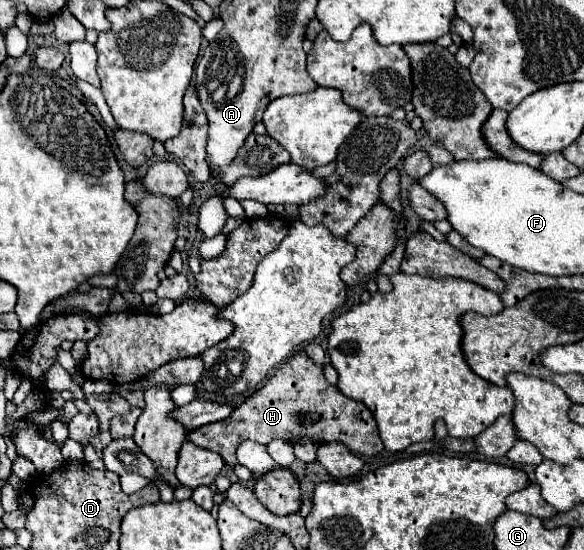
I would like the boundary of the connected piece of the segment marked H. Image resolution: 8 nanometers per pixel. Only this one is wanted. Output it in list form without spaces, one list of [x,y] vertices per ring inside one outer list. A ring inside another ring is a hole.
[[[300,350],[296,352],[288,362],[284,362],[274,376],[252,396],[248,396],[226,420],[212,422],[206,426],[200,426],[188,434],[188,440],[194,442],[200,448],[218,452],[226,464],[236,464],[236,450],[240,442],[244,440],[256,440],[258,444],[268,444],[270,440],[286,440],[286,442],[298,442],[298,440],[310,440],[314,444],[324,442],[342,442],[352,452],[360,456],[374,456],[382,452],[382,442],[378,438],[378,428],[374,414],[364,408],[362,402],[352,400],[344,396],[338,386],[328,384],[324,378],[322,366],[314,364],[312,358]],[[298,412],[314,412],[320,414],[320,420],[310,424],[298,424],[294,416]]]

